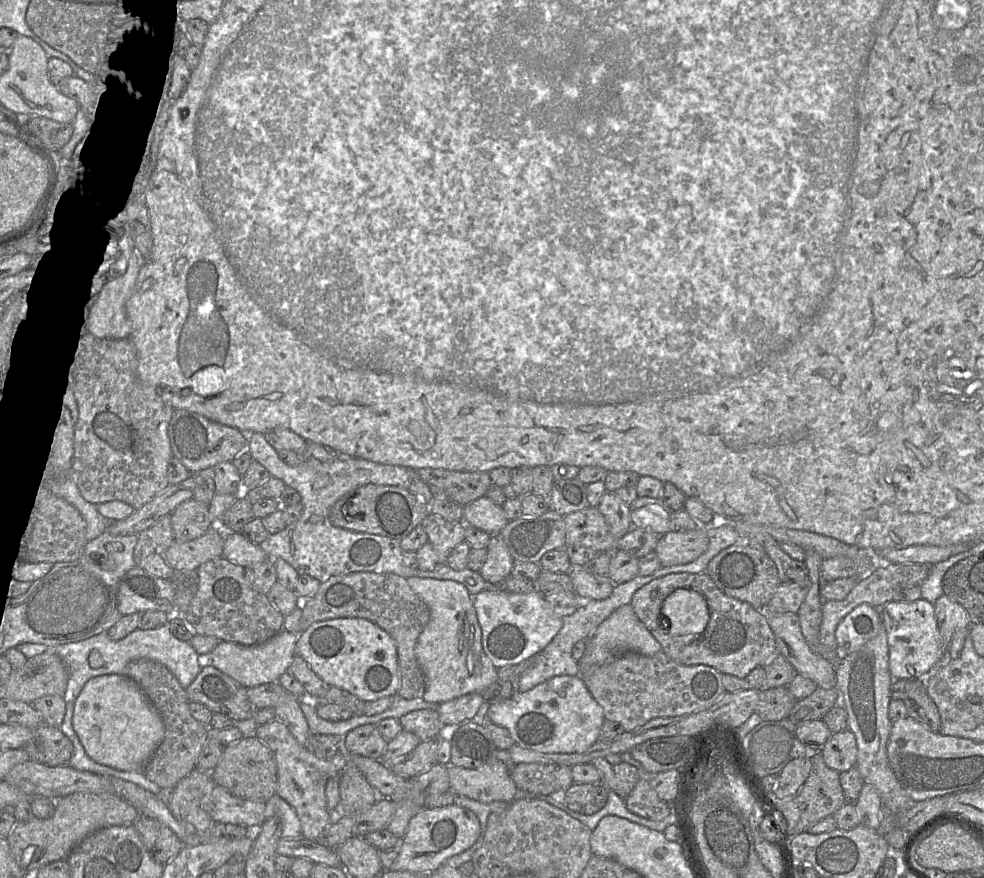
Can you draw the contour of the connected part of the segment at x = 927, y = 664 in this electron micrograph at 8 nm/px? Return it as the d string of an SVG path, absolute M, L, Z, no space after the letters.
M922 597L913 602L891 601L880 608L887 634L889 669L894 679L925 679L944 655L935 606Z

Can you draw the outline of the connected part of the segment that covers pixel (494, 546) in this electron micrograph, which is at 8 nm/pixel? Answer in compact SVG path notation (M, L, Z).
M499 534L491 535L486 560L479 573L487 585L500 583L511 574L514 560Z

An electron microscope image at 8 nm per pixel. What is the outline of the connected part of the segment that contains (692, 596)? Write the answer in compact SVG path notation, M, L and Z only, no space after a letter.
M679 588L668 595L661 606L662 620L667 622L667 630L673 636L696 635L704 631L709 620L709 610L705 598L698 592Z

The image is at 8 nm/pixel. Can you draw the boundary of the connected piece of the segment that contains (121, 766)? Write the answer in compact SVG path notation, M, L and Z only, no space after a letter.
M123 674L90 679L74 701L72 723L92 760L122 771L143 771L165 735L158 710L141 688Z

